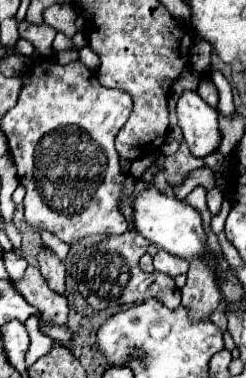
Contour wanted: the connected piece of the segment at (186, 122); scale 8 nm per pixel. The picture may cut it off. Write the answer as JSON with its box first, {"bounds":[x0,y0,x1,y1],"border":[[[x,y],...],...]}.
{"bounds":[177,91,221,157],"border":[[[183,91],[177,101],[177,119],[195,157],[205,157],[217,149],[221,139],[217,111],[209,107],[197,91]]]}

